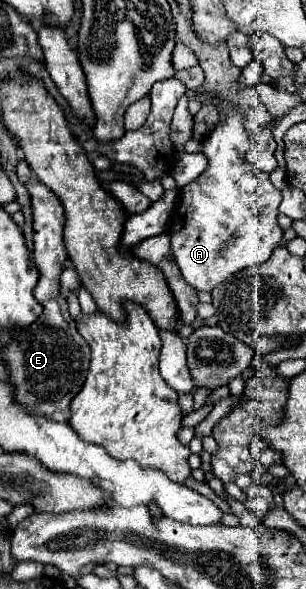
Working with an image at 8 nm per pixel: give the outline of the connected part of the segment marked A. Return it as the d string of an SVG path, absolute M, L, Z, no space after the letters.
M236 109L224 111L226 117L204 143L208 169L182 189L168 227L172 255L196 291L212 291L236 271L264 263L272 249L282 243L282 229L276 223L282 195L270 183L268 173L244 159L250 149L244 129L246 115Z

